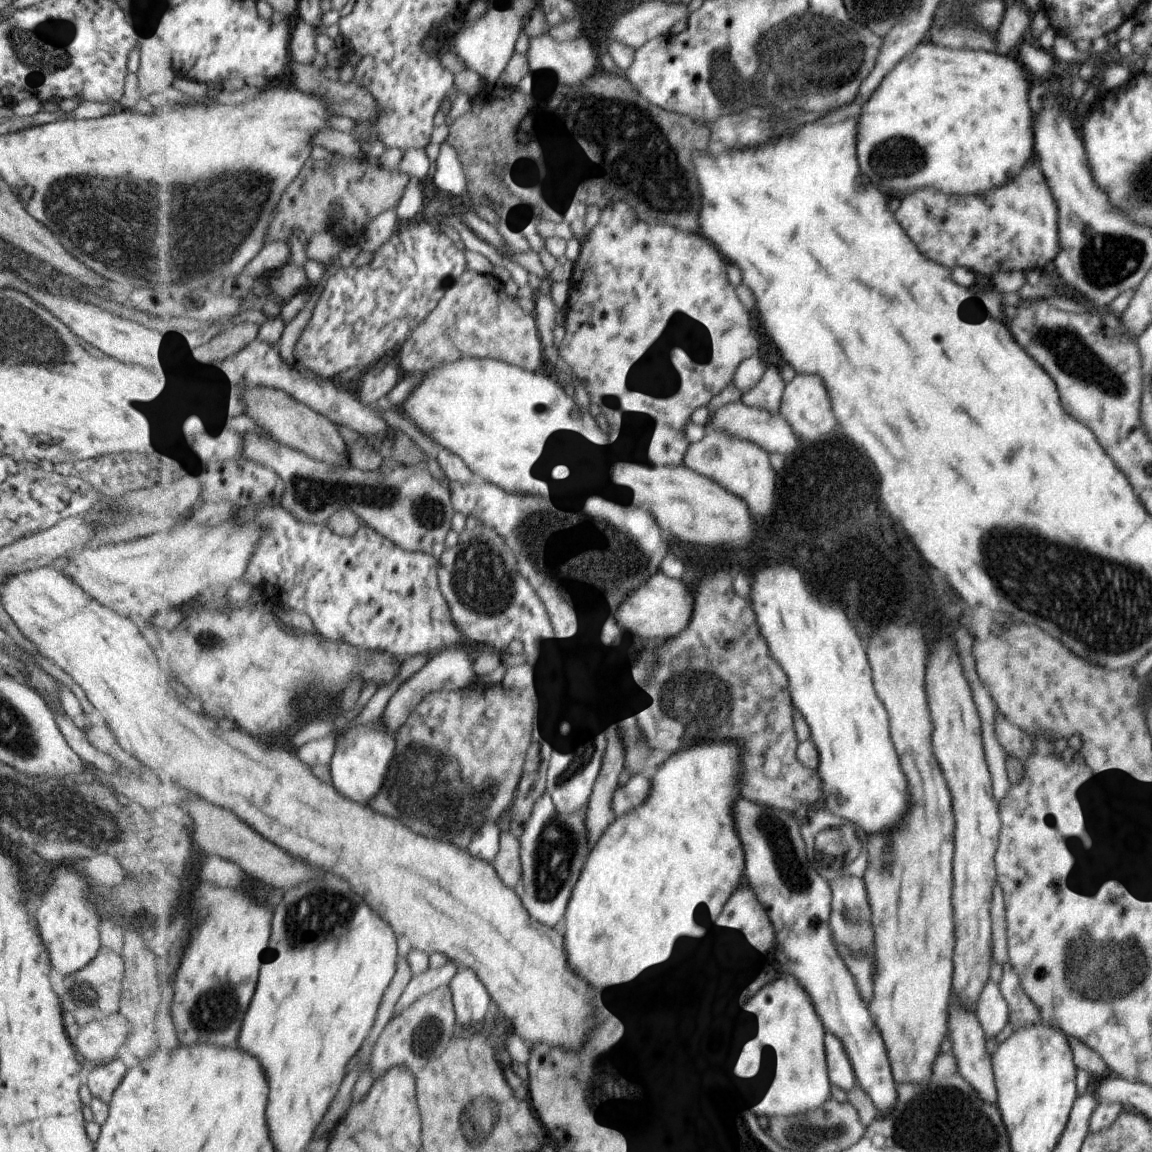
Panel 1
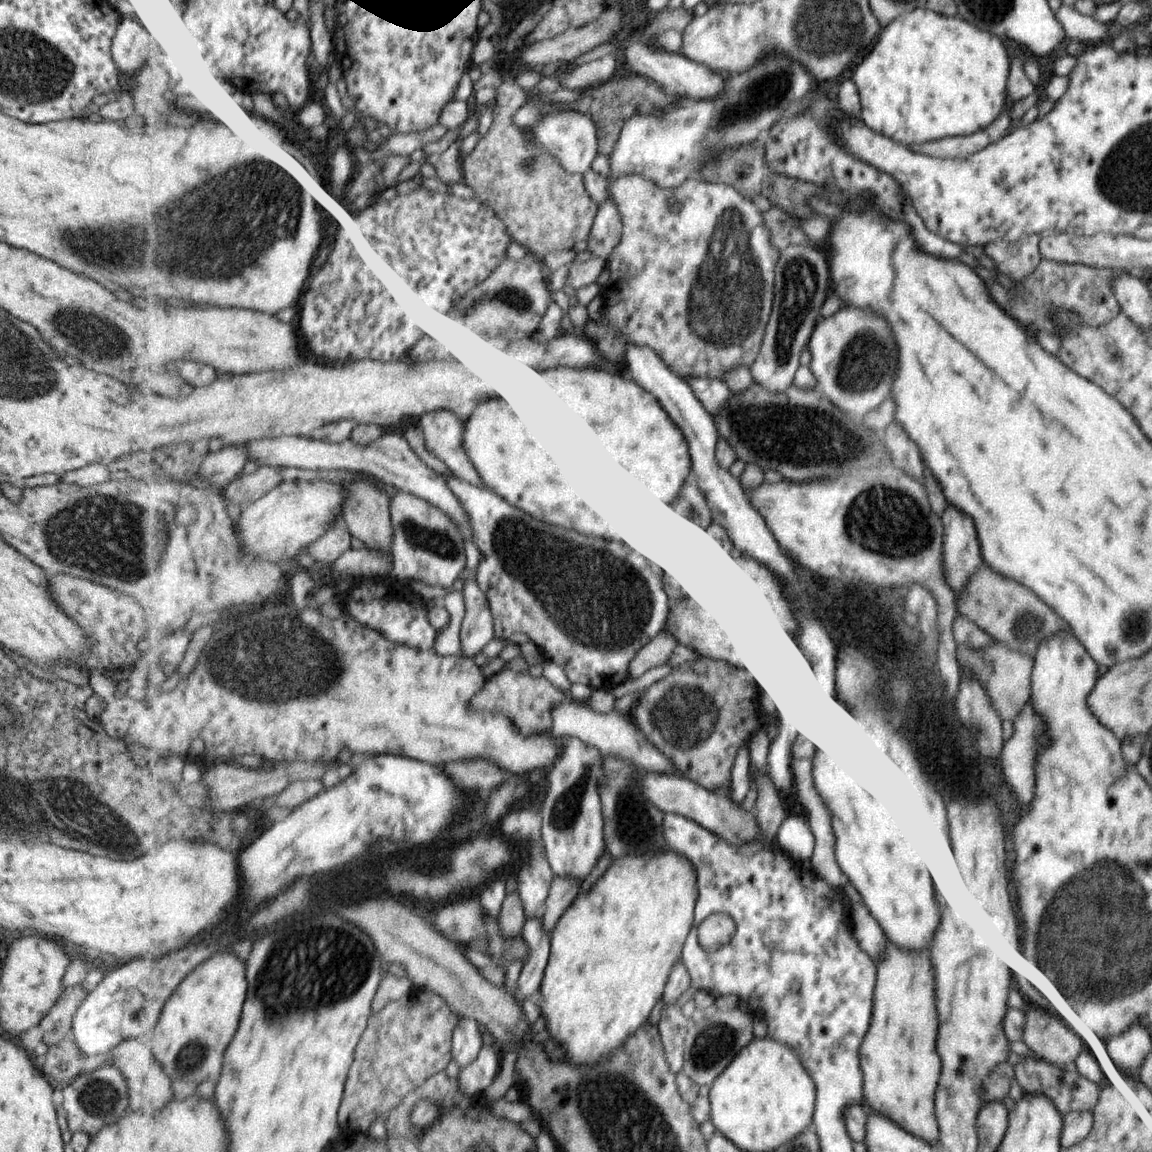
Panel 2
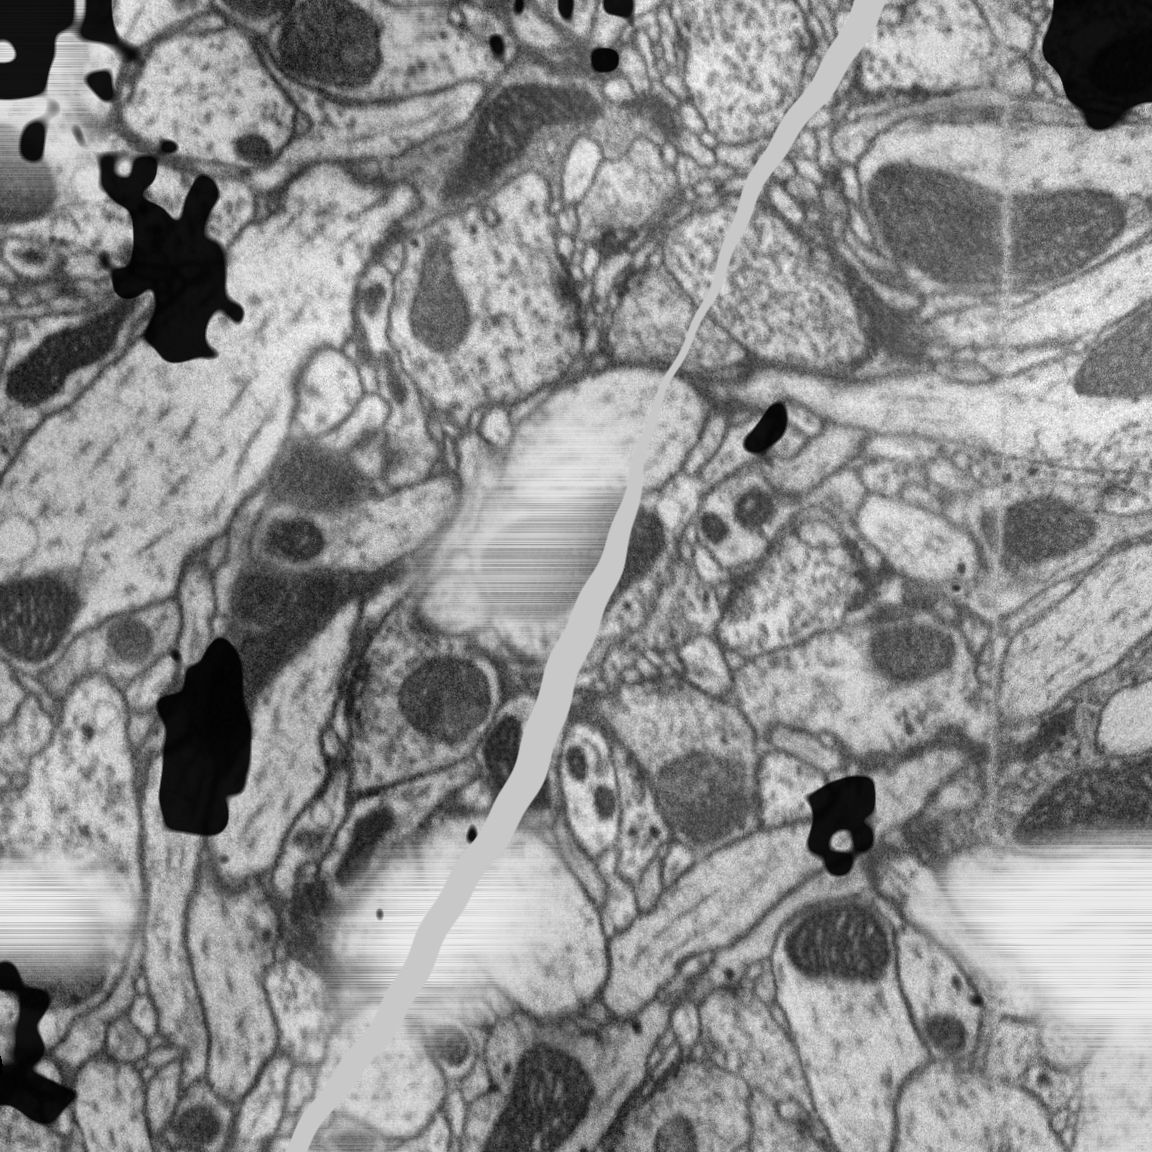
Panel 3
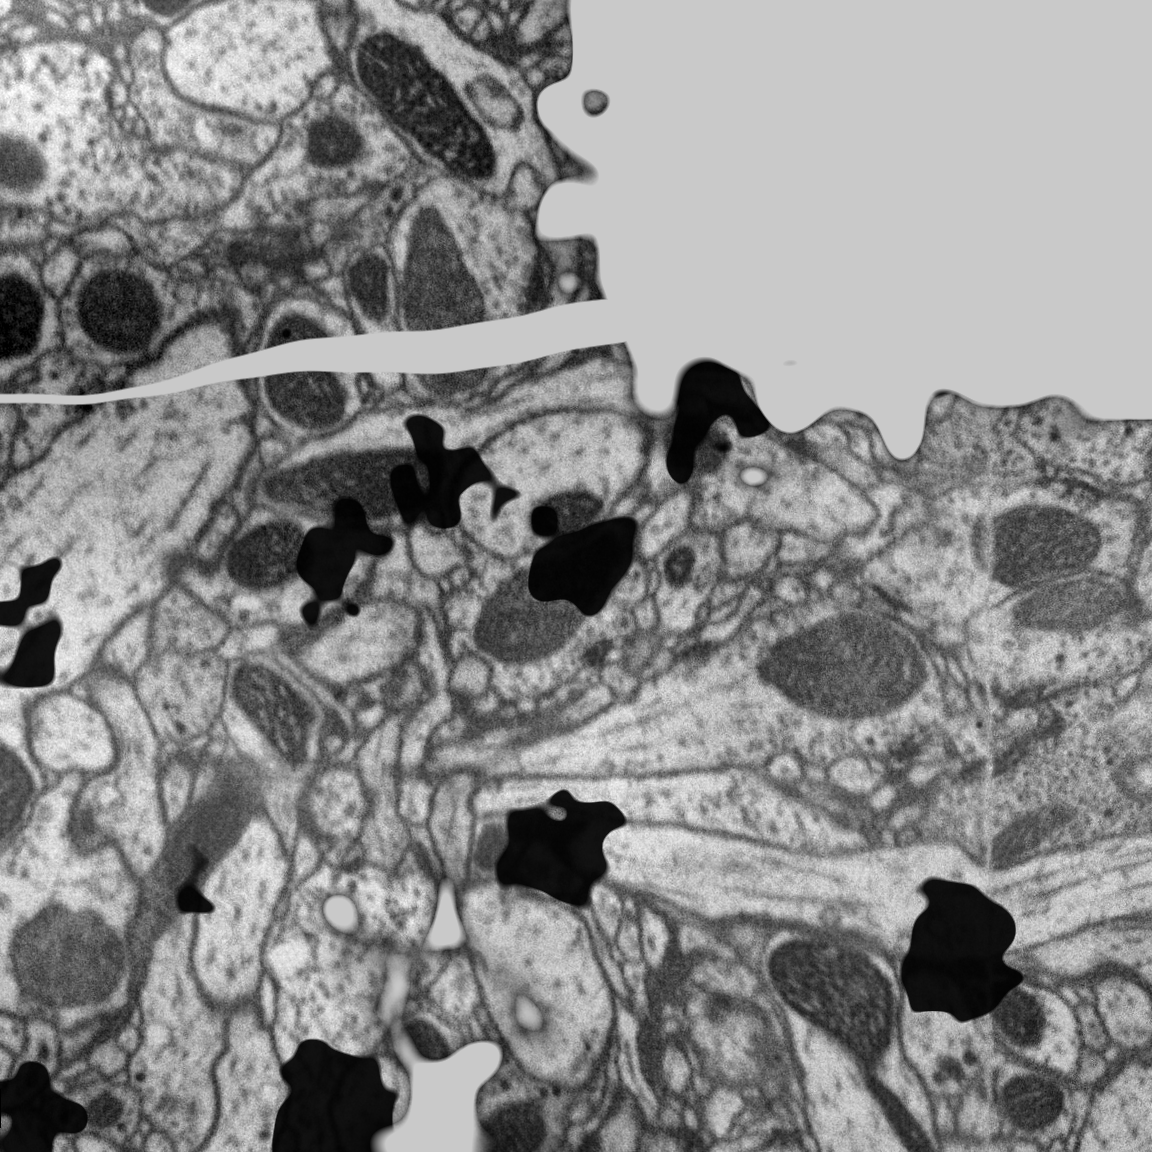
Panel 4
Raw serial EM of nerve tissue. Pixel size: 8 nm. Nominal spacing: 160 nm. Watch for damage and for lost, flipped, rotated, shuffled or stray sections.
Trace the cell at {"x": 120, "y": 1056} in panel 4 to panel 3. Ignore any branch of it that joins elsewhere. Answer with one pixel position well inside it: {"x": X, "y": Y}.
{"x": 85, "y": 1038}

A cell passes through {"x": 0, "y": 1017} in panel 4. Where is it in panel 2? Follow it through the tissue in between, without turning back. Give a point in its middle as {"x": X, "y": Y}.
{"x": 1129, "y": 1052}

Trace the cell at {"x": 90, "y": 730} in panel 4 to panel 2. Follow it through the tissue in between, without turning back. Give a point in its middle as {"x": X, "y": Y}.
{"x": 1132, "y": 698}

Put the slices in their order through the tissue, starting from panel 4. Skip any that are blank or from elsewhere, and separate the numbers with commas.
4, 2, 3, 1

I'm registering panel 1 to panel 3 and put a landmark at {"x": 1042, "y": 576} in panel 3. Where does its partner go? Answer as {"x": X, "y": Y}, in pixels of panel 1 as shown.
{"x": 118, "y": 572}

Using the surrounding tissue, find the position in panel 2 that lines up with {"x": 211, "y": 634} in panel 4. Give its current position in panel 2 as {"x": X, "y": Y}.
{"x": 961, "y": 601}

